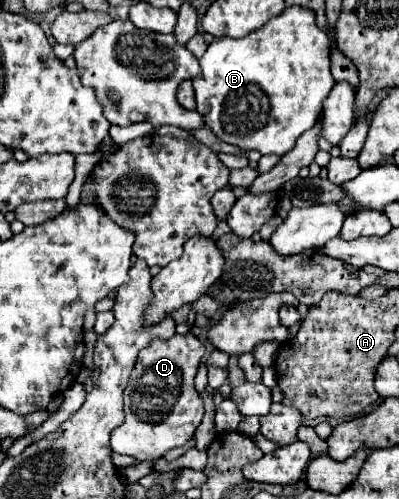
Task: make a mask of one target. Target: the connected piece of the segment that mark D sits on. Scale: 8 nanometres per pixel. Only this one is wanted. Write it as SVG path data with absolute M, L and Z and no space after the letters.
M175 334L169 340L153 340L147 348L141 350L139 360L131 372L129 384L125 388L125 422L111 432L111 448L117 454L127 454L137 460L155 460L161 458L165 452L187 444L195 428L201 424L205 408L203 396L195 390L195 374L205 354L203 342L193 334Z

